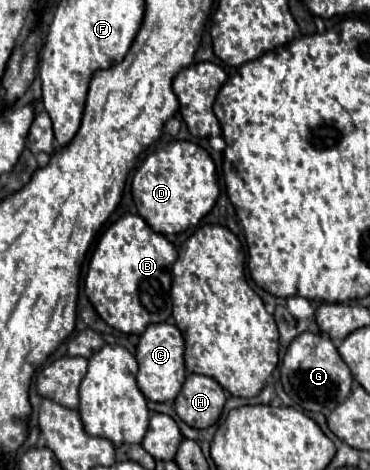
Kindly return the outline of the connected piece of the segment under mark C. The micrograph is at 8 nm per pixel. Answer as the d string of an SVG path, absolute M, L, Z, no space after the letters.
M155 323L145 329L139 337L139 345L135 351L135 359L139 363L137 371L137 387L149 401L173 401L185 381L185 365L183 365L183 349L185 341L179 329L173 323Z

